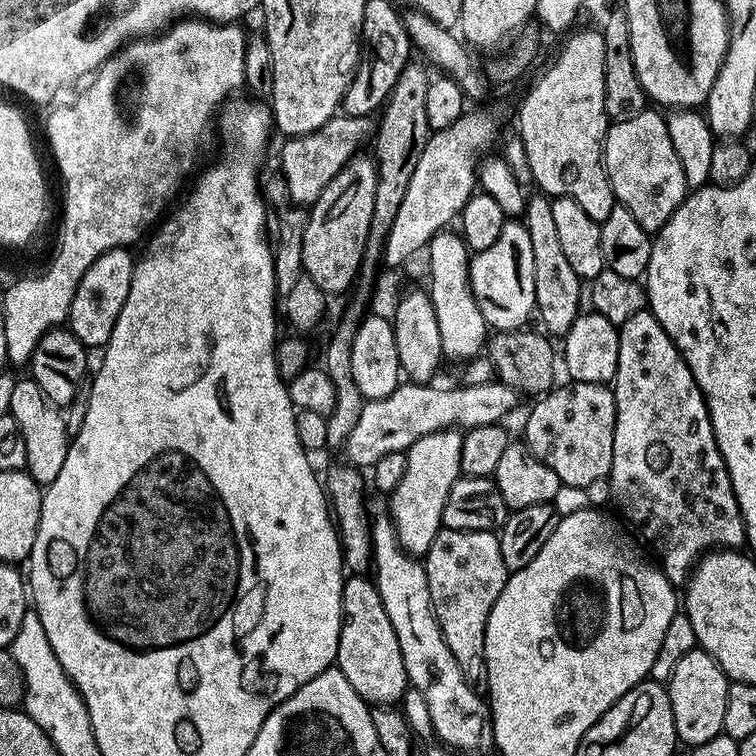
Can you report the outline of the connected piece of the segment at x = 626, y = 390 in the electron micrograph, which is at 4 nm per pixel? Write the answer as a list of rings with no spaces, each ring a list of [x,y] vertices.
[[[645,310],[619,325],[618,370],[614,381],[616,425],[612,459],[612,500],[624,511],[623,519],[640,531],[639,539],[656,551],[664,577],[674,586],[687,585],[697,560],[713,550],[736,550],[745,543],[744,519],[726,470],[726,462],[714,438],[708,407],[690,366],[662,330],[658,318]]]

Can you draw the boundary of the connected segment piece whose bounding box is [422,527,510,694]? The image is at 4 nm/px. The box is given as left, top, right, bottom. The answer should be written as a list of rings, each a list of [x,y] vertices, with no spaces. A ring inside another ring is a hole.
[[[441,527],[422,563],[430,586],[432,609],[446,638],[446,646],[450,646],[450,654],[454,654],[458,666],[462,666],[462,678],[466,678],[468,685],[475,692],[487,693],[486,622],[510,575],[506,562],[502,562],[500,537],[486,530]]]

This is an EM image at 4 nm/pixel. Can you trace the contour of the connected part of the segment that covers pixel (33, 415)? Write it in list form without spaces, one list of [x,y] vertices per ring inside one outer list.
[[[31,378],[17,379],[14,386],[14,395],[10,398],[8,415],[18,422],[22,430],[22,439],[26,442],[26,471],[34,478],[34,482],[41,486],[47,486],[58,478],[62,465],[66,463],[66,454],[70,437],[64,421],[65,413],[55,404],[51,404],[42,394],[38,382]]]

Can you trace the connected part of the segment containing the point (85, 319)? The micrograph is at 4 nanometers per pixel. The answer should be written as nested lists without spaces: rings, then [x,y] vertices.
[[[115,248],[102,254],[93,262],[90,270],[82,274],[82,282],[78,282],[78,290],[74,294],[66,324],[89,350],[107,345],[114,330],[114,322],[118,322],[122,306],[126,306],[126,294],[130,294],[132,275],[136,269],[134,256],[130,253],[128,248]]]

